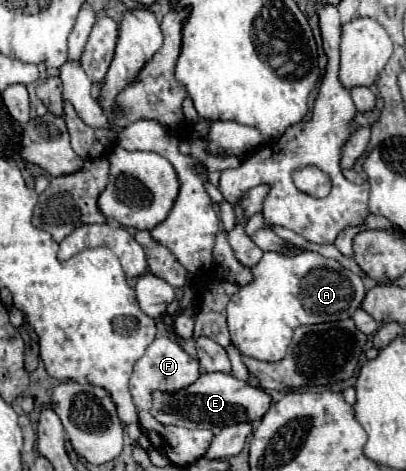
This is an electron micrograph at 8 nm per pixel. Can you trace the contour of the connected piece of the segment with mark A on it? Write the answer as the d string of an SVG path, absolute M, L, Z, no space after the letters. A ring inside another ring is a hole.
M302 251L292 257L286 253L264 253L250 271L254 275L252 283L240 285L226 311L232 343L242 355L258 361L280 361L296 327L348 319L366 297L360 275L314 251Z

